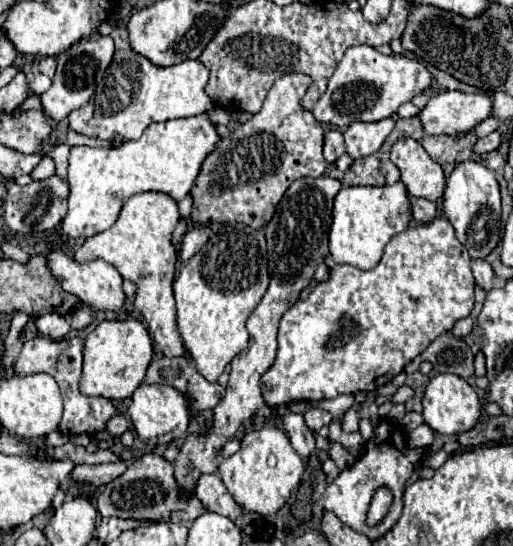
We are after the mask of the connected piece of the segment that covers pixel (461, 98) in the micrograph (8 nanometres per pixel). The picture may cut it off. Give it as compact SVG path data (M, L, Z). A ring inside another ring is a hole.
M445 91L437 93L429 99L429 103L419 111L419 119L423 131L427 135L461 135L475 129L477 123L487 119L491 113L491 97L485 93L461 93L461 91Z

